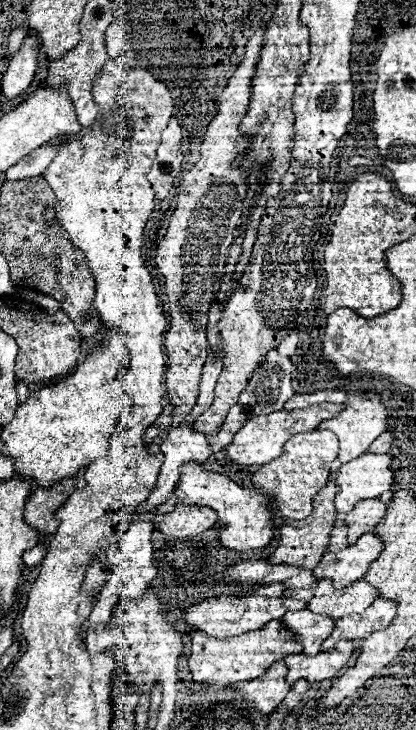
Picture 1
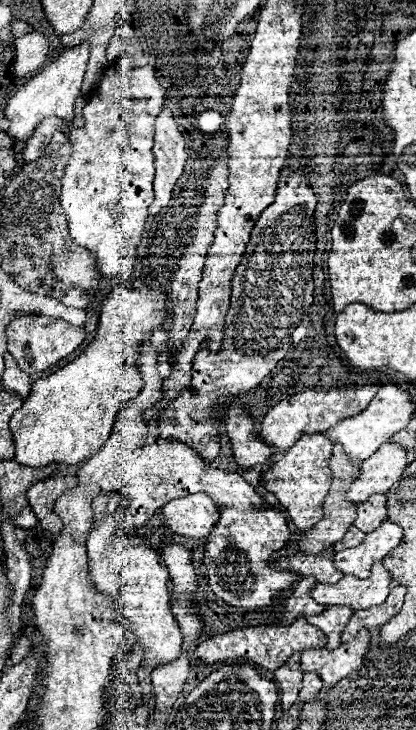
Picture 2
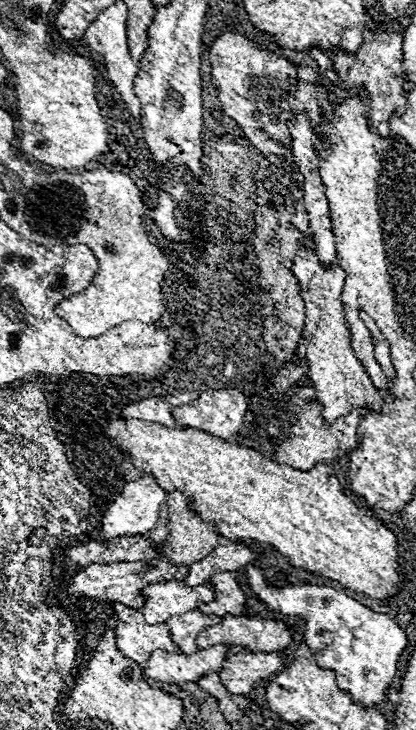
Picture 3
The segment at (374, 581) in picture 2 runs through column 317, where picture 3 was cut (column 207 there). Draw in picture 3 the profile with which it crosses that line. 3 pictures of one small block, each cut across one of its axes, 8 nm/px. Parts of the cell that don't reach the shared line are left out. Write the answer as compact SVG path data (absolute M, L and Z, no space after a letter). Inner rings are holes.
M182 580L150 584L142 590L144 606L140 608L144 620L150 624L166 622L170 616L184 614L196 608L196 602L210 602L214 598L212 586L184 586Z

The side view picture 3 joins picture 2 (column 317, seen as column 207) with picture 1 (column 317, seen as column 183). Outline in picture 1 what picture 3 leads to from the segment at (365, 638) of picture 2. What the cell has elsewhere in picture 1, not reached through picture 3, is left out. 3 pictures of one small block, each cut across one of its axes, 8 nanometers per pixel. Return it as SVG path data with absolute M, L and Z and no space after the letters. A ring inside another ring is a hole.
M340 640L334 648L320 652L316 656L306 656L306 654L286 656L284 658L284 662L288 666L286 682L292 686L300 678L304 678L310 684L332 678L340 668L344 668L348 664L354 648L356 648L354 642Z

